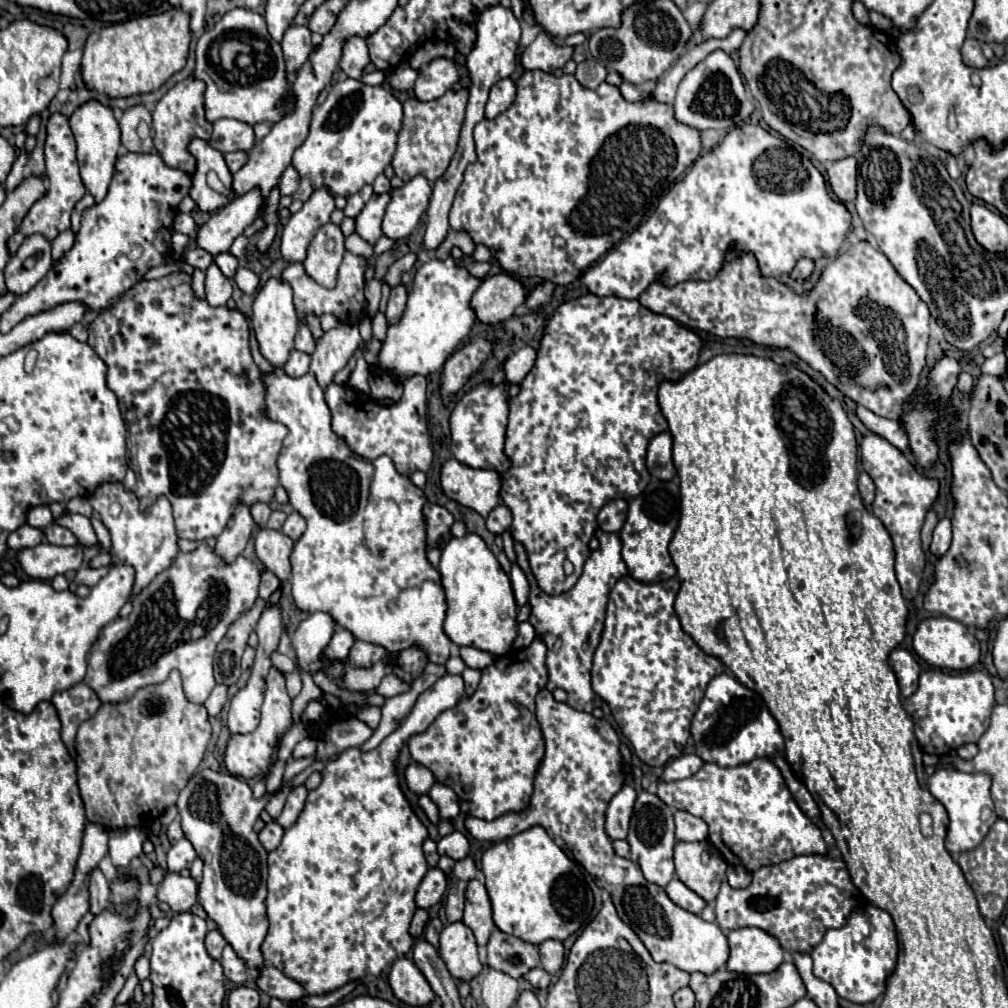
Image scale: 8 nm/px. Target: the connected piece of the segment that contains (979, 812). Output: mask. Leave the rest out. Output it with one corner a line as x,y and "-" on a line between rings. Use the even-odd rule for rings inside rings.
941,768
929,778
929,790
945,806
949,814
949,826
947,826
947,838
945,838
947,850
951,854
975,850
997,820
993,812
993,798
991,798
991,776
985,772
965,774
953,768
-
987,810
991,810
991,814
985,818

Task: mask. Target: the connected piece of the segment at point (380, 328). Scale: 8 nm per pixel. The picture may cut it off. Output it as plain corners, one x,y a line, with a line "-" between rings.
379,310
375,316
373,316
373,334
383,340
385,338
385,328
387,328
387,318
385,314

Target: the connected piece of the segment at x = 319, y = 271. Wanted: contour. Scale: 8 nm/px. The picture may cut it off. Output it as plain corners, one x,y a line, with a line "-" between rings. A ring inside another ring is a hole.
329,222
325,226
321,226
315,234
315,238
311,240
309,248
307,248
307,258
303,260
303,268
305,272
321,286
325,288
333,288
335,280
337,280
337,270
339,264
343,260
343,234
339,230
337,224
-
333,238
335,240
335,250
327,252
325,250
325,242

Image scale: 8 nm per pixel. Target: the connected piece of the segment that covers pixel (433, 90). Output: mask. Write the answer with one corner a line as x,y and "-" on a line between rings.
437,58
429,62
425,68
421,68
413,92
417,100
427,102
441,98
449,88
461,88
461,86
469,86
467,70
457,66
453,60

